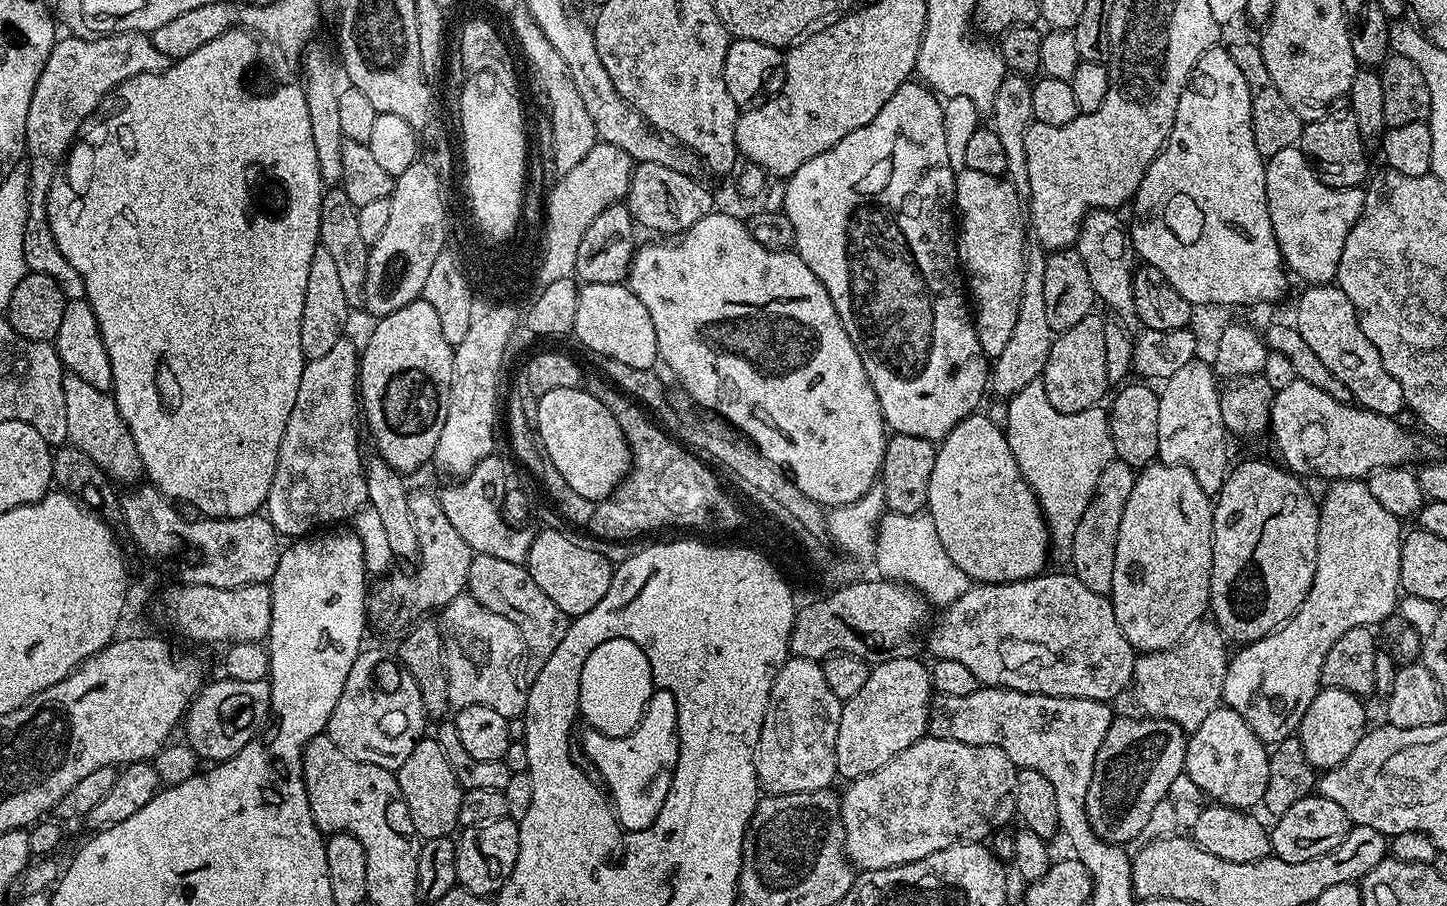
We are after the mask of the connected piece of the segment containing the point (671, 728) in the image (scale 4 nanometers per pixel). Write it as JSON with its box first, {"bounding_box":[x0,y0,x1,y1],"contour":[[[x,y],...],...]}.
{"bounding_box":[584,687,682,833],"contour":[[[657,687],[642,714],[642,722],[630,734],[610,738],[601,732],[585,731],[584,756],[608,783],[614,815],[625,833],[647,832],[662,810],[680,757],[678,725],[681,720],[682,708],[674,694],[668,688]]]}

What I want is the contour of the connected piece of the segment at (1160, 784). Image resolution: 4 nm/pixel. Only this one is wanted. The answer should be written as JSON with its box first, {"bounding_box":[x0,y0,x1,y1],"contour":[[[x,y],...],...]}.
{"bounding_box":[1086,715,1186,846],"contour":[[[1117,715],[1113,719],[1096,755],[1090,790],[1086,794],[1090,826],[1108,844],[1128,846],[1143,828],[1147,829],[1154,806],[1166,799],[1170,782],[1184,771],[1186,732],[1173,721],[1139,715]]]}

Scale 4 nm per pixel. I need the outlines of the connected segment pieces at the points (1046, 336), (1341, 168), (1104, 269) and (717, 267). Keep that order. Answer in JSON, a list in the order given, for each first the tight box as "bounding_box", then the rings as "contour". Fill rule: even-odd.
[{"bounding_box":[990,246,1054,398],"contour":[[[1039,246],[1027,249],[1024,261],[1024,278],[1018,322],[1014,322],[1014,334],[1010,334],[1010,342],[1006,342],[1006,350],[995,357],[990,368],[990,388],[994,393],[1011,398],[1018,395],[1026,386],[1041,379],[1046,366],[1046,358],[1050,358],[1054,333],[1050,321],[1046,318],[1046,294],[1042,294],[1042,286],[1046,278],[1046,252]]]},{"bounding_box":[1299,107,1369,188],"contour":[[[1347,107],[1330,110],[1322,118],[1309,120],[1304,125],[1299,147],[1312,163],[1312,169],[1331,188],[1358,188],[1369,179],[1368,152],[1364,149],[1366,138],[1354,122],[1354,114]],[[1365,179],[1365,180],[1364,180]],[[1364,180],[1364,181],[1363,181]]]},{"bounding_box":[1074,208,1136,322],"contour":[[[1093,208],[1080,224],[1074,247],[1082,262],[1086,262],[1086,274],[1090,274],[1090,286],[1096,291],[1097,301],[1101,305],[1106,304],[1121,321],[1128,322],[1136,314],[1132,289],[1134,256],[1130,251],[1129,233],[1116,216],[1119,215],[1107,208]]]},{"bounding_box":[626,210,890,509],"contour":[[[714,210],[708,216],[703,216],[698,222],[694,222],[694,226],[690,226],[679,237],[677,244],[648,244],[637,247],[636,255],[632,257],[632,265],[628,271],[628,279],[626,281],[632,293],[638,298],[638,302],[642,302],[642,306],[646,306],[646,314],[650,314],[650,322],[654,322],[654,330],[656,331],[656,350],[659,359],[664,360],[664,364],[670,371],[676,375],[676,380],[682,387],[688,391],[688,396],[692,400],[697,400],[704,408],[709,408],[709,413],[719,413],[723,419],[727,420],[741,436],[752,441],[756,448],[766,458],[770,458],[770,462],[774,462],[779,468],[784,469],[789,476],[792,477],[793,482],[798,486],[798,490],[802,490],[802,494],[806,494],[806,498],[810,498],[815,504],[827,506],[829,509],[838,508],[842,504],[850,504],[858,502],[864,494],[870,489],[877,487],[878,477],[880,476],[880,468],[884,464],[884,455],[886,454],[886,446],[888,445],[888,438],[890,429],[884,423],[884,415],[882,414],[882,406],[878,402],[878,394],[874,392],[874,386],[870,382],[870,378],[866,374],[866,366],[862,366],[862,358],[858,354],[855,342],[850,338],[850,334],[846,334],[846,330],[842,326],[842,322],[838,318],[838,310],[836,309],[836,302],[833,296],[826,292],[826,286],[822,286],[822,282],[818,282],[818,278],[814,274],[814,270],[810,270],[810,266],[806,266],[806,262],[802,262],[802,258],[797,256],[792,250],[773,250],[769,245],[760,244],[752,237],[749,225],[744,224],[736,216],[731,216],[728,212],[720,212]]]}]

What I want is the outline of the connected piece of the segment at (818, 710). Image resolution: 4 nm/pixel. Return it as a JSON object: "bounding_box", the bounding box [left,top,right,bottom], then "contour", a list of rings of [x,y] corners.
{"bounding_box":[756,656,843,796],"contour":[[[792,656],[784,663],[772,683],[756,747],[756,779],[765,793],[781,796],[817,792],[837,779],[834,746],[843,709],[817,661]]]}

